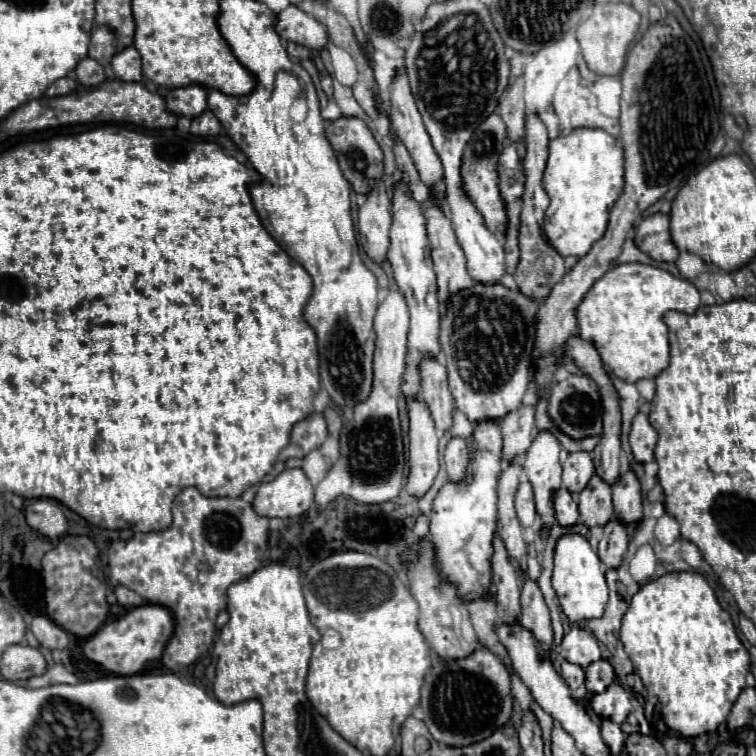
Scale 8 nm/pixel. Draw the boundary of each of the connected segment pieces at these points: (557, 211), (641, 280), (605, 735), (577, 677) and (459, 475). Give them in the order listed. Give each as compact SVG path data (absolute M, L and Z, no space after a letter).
M577 128L549 140L549 158L543 174L543 188L551 198L547 208L545 234L561 256L585 256L605 234L609 210L623 194L623 148L599 128Z
M619 264L607 270L583 296L581 304L577 306L577 322L579 322L579 338L591 340L597 348L605 368L609 368L617 378L625 382L637 382L641 378L655 378L661 370L669 364L669 336L667 326L663 324L663 314L669 310L677 312L695 312L701 304L697 288L681 280L667 270L655 268L651 264Z
M603 720L603 724L601 724L601 738L603 738L603 742L609 746L609 750L613 754L619 754L619 752L623 752L627 734L617 724L613 724L611 720Z
M563 662L561 664L561 676L565 678L567 686L571 688L571 692L579 692L583 690L583 684L585 684L585 672L581 666L575 666L571 662Z
M453 438L449 440L445 448L445 464L447 464L447 474L451 482L461 482L467 472L469 464L469 446L467 440L463 438Z

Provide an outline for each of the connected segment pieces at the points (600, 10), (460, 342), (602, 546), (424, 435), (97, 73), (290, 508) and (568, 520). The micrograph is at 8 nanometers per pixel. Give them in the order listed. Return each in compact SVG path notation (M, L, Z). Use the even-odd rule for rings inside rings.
M595 4L591 16L577 26L577 40L583 50L583 58L599 76L617 76L625 64L625 54L639 30L641 16L631 4Z
M475 284L471 290L461 290L451 296L447 314L441 318L441 348L447 358L449 388L457 408L471 424L501 422L509 412L523 406L523 396L529 388L529 348L533 348L533 312L537 304L521 292L507 290L501 284Z
M611 520L605 526L603 538L599 542L597 548L597 556L599 560L607 566L607 568L619 568L623 562L623 556L627 552L627 542L629 542L629 532L627 526L623 526L617 520Z
M421 400L409 402L409 422L409 474L405 490L413 498L421 498L439 472L439 440L433 418Z
M83 58L77 68L75 68L75 76L79 80L81 86L97 86L101 82L105 82L105 72L103 66L97 64L93 58Z
M301 468L283 470L275 480L261 484L253 510L267 518L295 518L313 504L313 486Z
M561 488L557 494L555 494L555 500L553 500L553 506L555 506L555 518L559 522L559 526L563 528L571 528L579 522L579 510L577 510L577 498L567 492L565 488Z

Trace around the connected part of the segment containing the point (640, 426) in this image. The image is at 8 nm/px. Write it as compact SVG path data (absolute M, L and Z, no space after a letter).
M637 414L633 418L633 426L629 432L629 446L633 452L633 458L641 464L653 460L653 448L657 444L657 432L649 424L645 414Z

